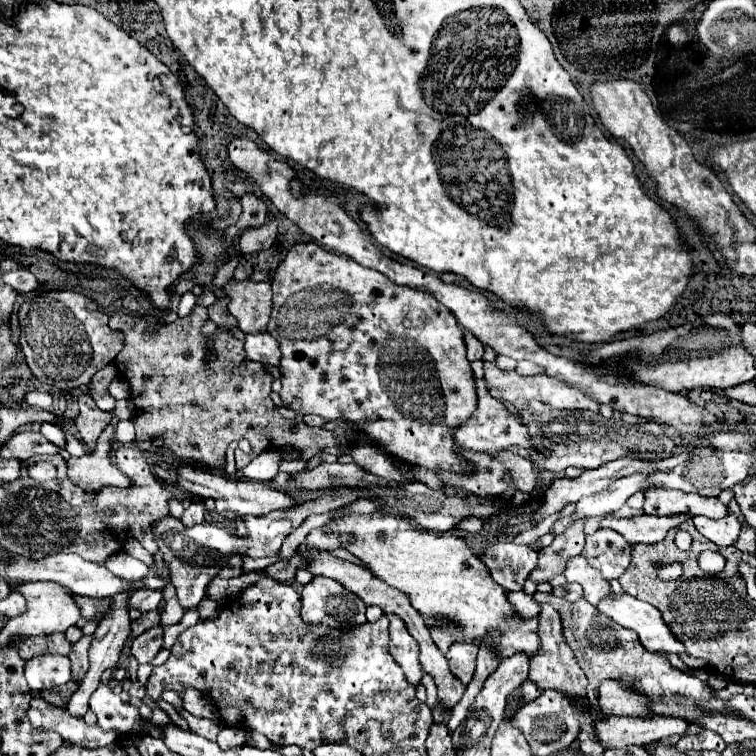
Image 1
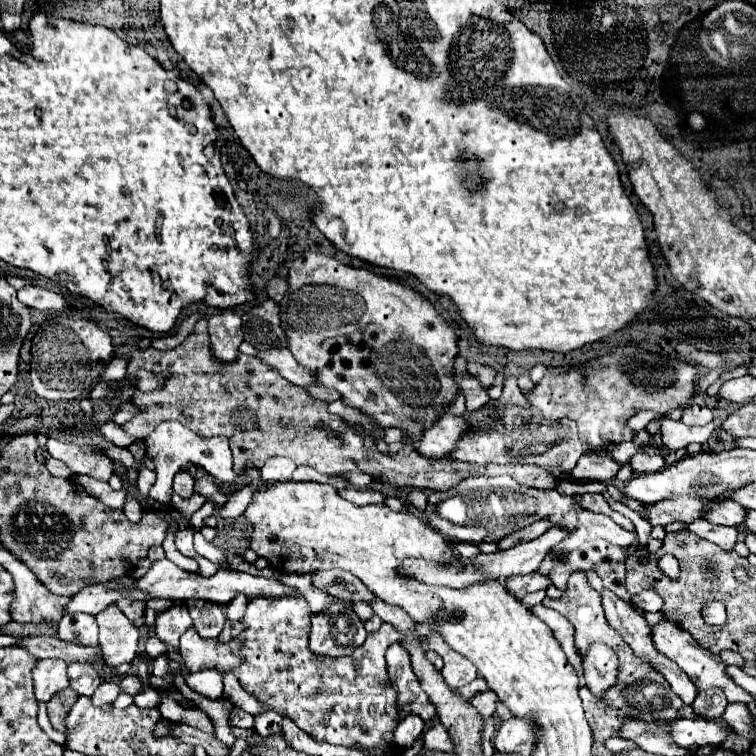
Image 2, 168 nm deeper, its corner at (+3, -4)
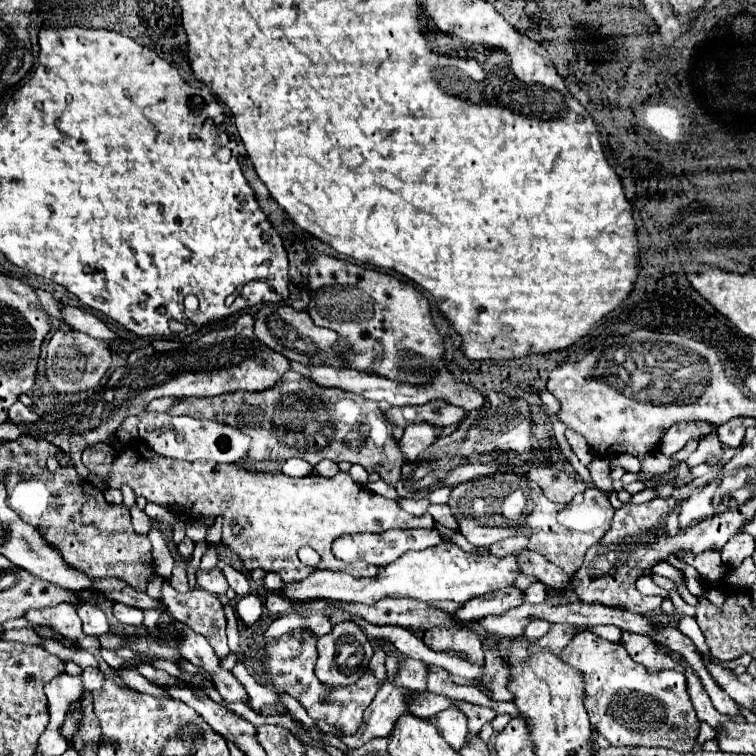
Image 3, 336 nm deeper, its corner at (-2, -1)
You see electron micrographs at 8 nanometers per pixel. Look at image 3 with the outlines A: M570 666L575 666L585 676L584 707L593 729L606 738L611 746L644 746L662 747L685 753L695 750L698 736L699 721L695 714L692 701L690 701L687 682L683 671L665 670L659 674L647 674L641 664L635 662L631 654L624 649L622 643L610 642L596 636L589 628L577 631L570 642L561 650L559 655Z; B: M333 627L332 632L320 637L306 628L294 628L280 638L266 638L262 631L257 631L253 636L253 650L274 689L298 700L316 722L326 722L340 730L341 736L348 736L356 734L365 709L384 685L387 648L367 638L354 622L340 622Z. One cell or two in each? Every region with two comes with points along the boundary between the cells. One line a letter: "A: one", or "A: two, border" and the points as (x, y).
A: one
B: two, border (318, 637), (314, 672), (326, 685), (354, 683), (367, 665), (374, 643)

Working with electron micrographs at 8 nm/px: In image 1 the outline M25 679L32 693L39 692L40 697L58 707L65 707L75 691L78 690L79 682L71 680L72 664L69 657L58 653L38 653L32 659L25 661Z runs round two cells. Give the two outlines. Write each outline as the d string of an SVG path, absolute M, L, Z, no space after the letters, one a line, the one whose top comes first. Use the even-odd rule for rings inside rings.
M38 653L25 661L25 679L32 693L64 685L71 681L69 657L58 653Z
M71 680L64 685L41 690L39 691L39 695L42 699L44 699L44 701L50 703L50 705L65 707L66 702L70 699L70 696L78 690L78 686L79 682L74 682L74 680Z

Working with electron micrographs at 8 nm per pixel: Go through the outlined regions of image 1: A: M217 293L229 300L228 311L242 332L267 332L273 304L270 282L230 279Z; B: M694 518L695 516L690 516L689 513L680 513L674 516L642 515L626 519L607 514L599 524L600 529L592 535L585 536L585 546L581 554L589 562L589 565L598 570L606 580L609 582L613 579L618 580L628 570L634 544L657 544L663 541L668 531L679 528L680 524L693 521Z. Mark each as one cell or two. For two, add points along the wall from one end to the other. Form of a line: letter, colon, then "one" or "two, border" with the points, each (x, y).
A: one
B: two, border (600, 528), (607, 527), (619, 532), (633, 546)

